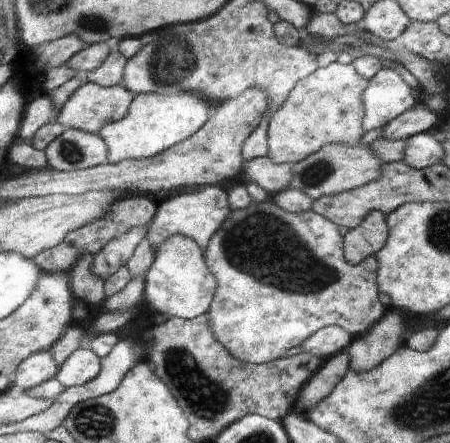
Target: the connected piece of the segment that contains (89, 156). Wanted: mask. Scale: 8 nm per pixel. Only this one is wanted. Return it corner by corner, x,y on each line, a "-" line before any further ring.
66,130
44,149
49,168
84,170
108,162
108,147
97,133

